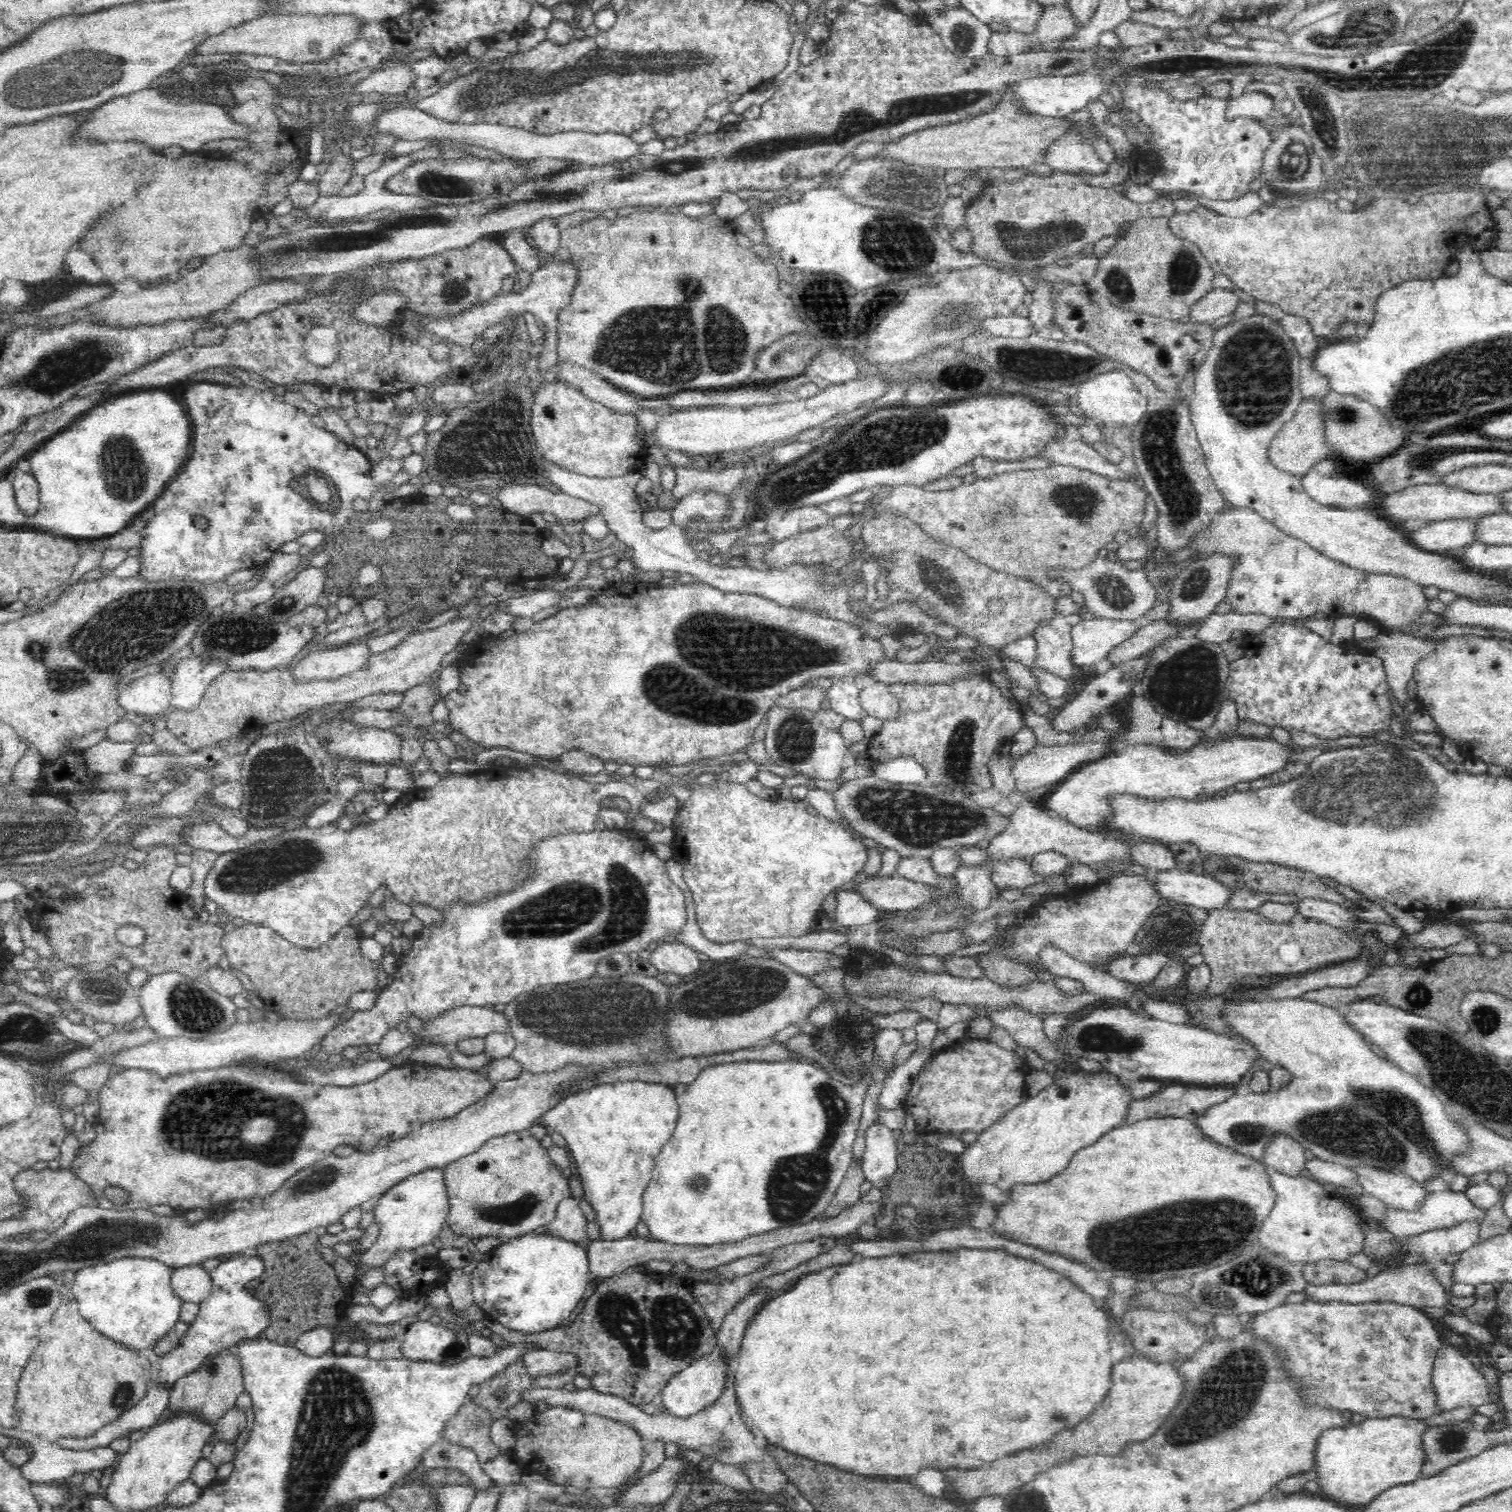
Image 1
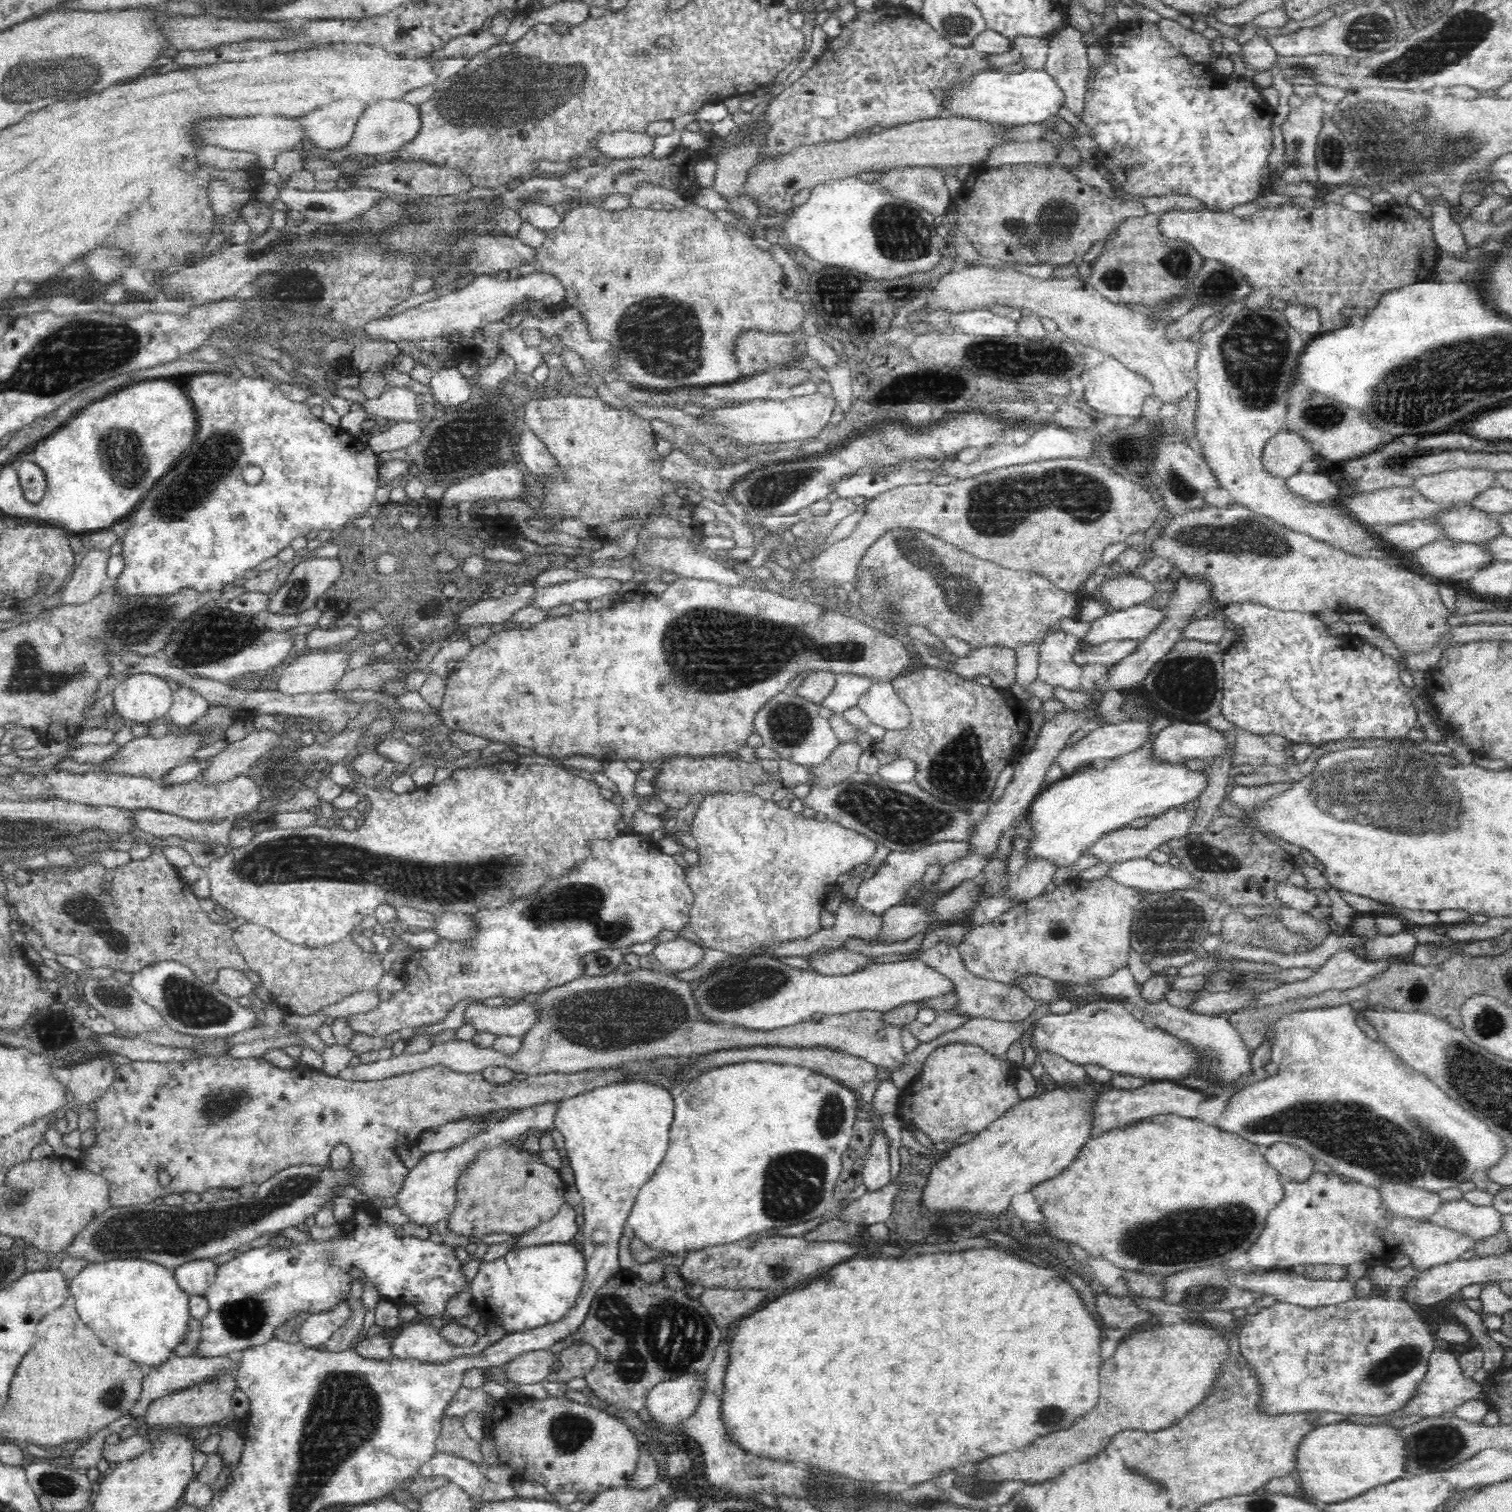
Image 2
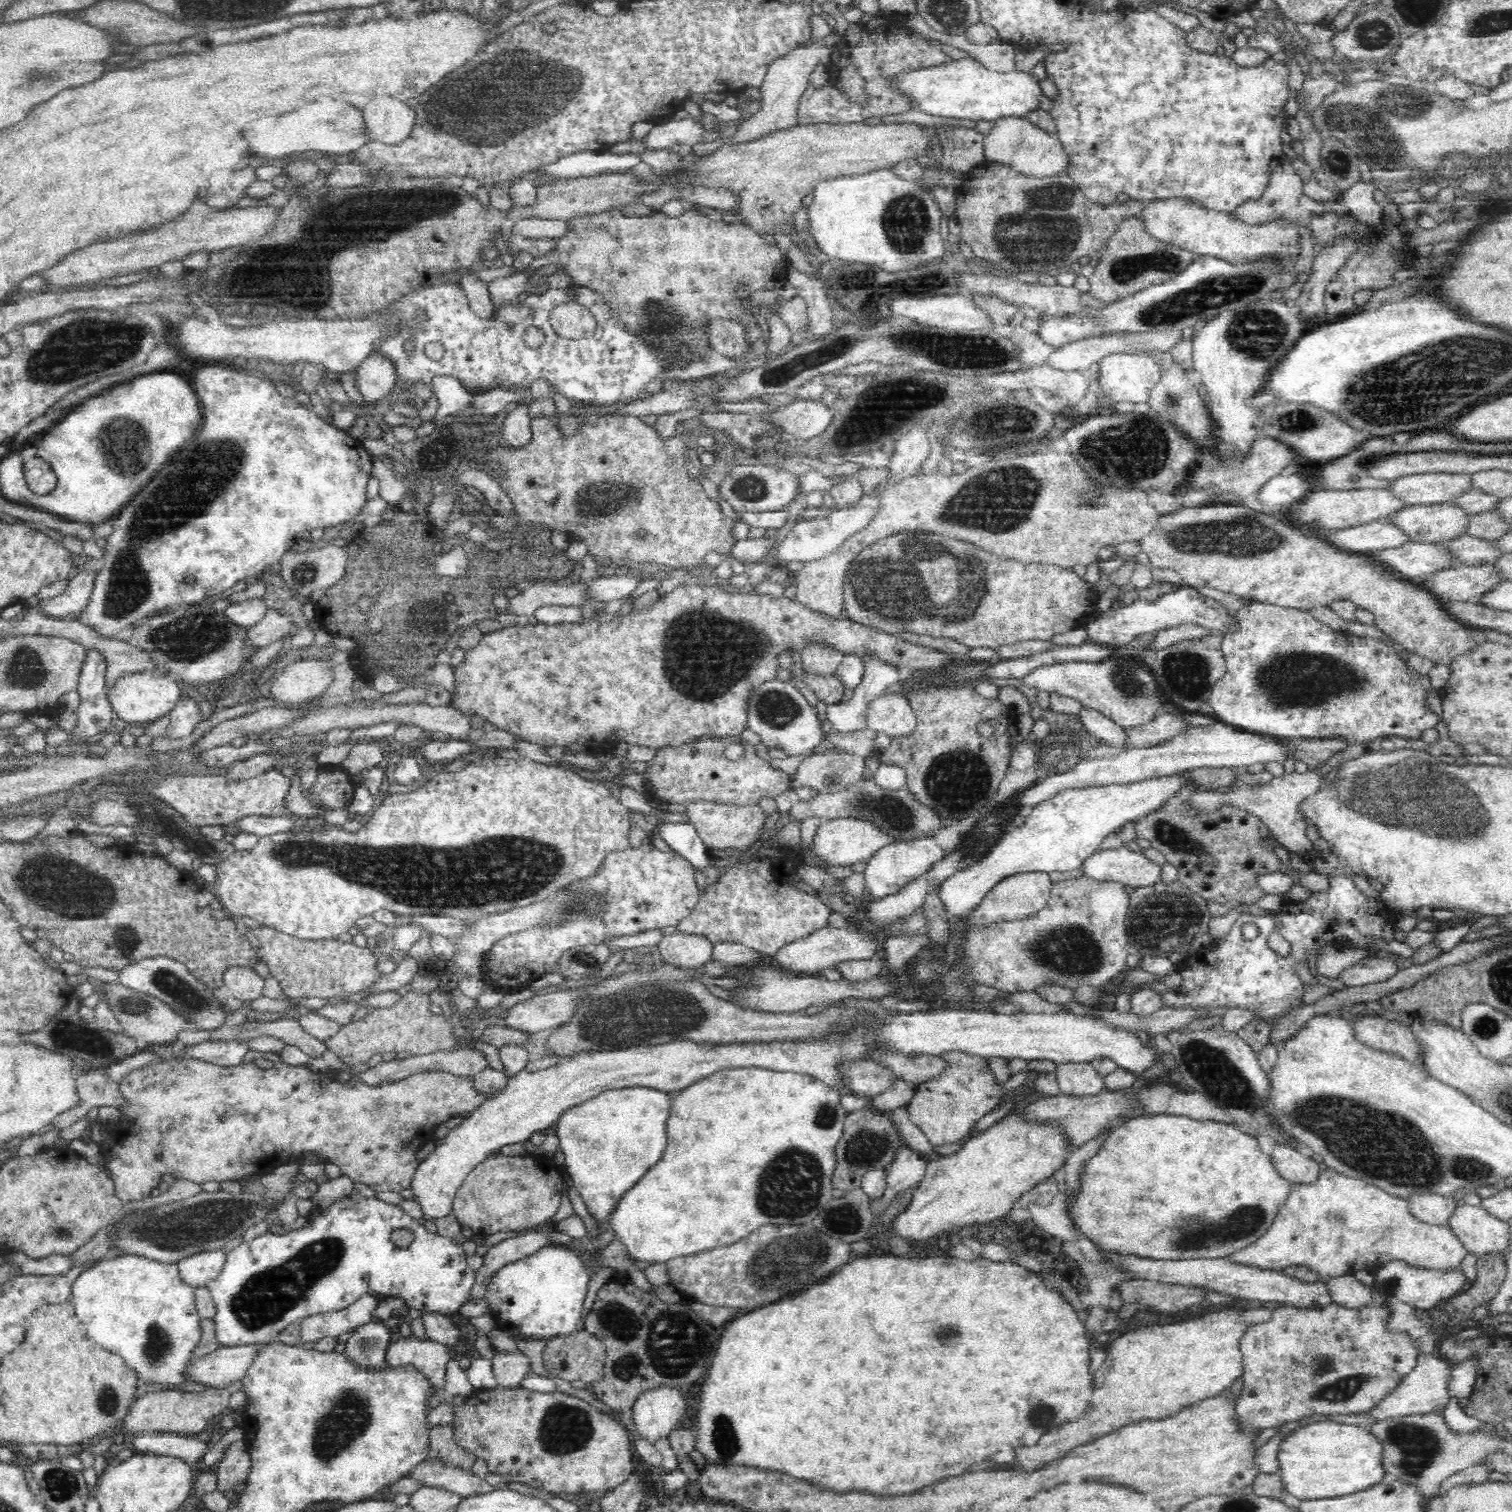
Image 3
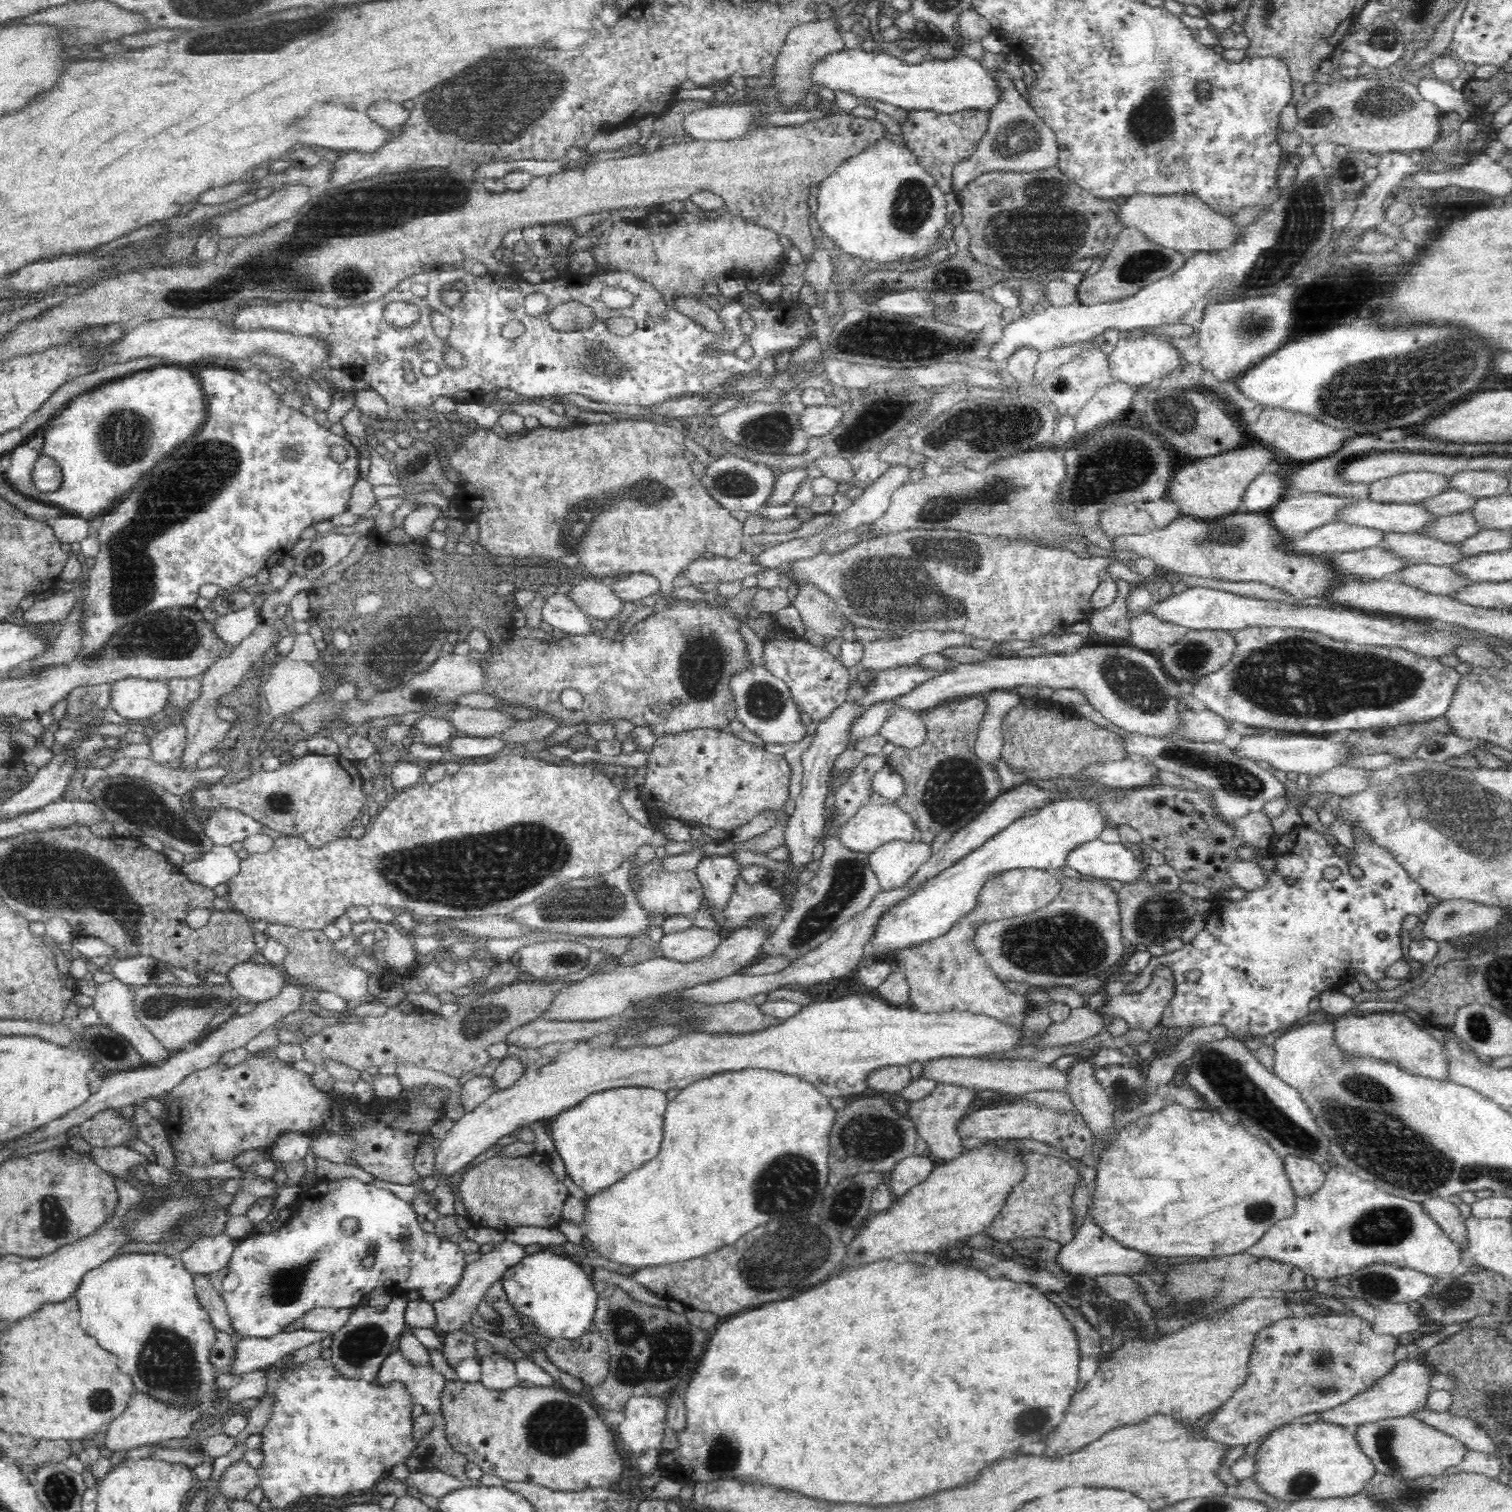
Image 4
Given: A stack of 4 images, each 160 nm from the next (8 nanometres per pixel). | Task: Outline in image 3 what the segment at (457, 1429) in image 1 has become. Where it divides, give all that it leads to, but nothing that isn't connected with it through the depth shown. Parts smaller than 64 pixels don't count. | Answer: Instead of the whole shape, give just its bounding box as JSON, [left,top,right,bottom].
[429,1424,478,1469]

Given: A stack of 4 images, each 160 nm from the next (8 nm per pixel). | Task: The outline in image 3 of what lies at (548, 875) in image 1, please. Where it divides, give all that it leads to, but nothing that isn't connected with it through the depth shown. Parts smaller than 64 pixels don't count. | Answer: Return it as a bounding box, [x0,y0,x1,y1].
[482,832,699,992]

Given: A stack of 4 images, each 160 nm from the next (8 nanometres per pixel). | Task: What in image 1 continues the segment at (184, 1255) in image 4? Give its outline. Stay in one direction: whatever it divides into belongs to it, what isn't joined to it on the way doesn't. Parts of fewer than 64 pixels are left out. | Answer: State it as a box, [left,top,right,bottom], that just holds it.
[170,1265,213,1303]

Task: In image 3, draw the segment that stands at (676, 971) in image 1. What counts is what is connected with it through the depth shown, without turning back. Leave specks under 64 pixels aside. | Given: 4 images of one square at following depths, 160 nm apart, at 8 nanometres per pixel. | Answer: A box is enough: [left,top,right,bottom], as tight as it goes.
[657,932,712,970]

